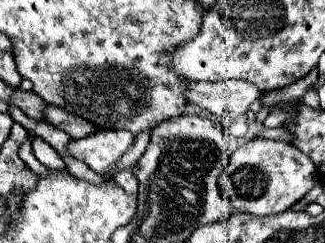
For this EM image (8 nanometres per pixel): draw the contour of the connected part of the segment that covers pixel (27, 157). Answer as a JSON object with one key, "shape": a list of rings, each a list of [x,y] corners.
{"shape":[[[29,134],[29,138],[21,144],[21,148],[19,148],[19,156],[21,156],[21,160],[33,170],[33,172],[41,172],[41,174],[47,174],[47,168],[43,166],[43,164],[39,164],[39,160],[33,156],[33,152],[31,152],[31,140],[35,138],[35,134]]]}

